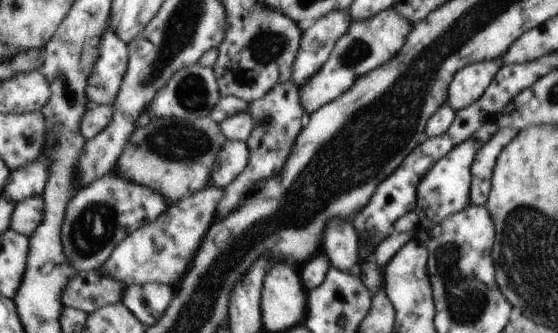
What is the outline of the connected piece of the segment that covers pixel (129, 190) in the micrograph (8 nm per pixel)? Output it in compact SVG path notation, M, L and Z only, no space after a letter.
M116 172L109 173L81 189L70 202L61 237L66 258L78 271L90 273L102 269L130 234L146 224L156 222L169 210L169 206L170 202L160 192L130 182L128 178L122 178Z

